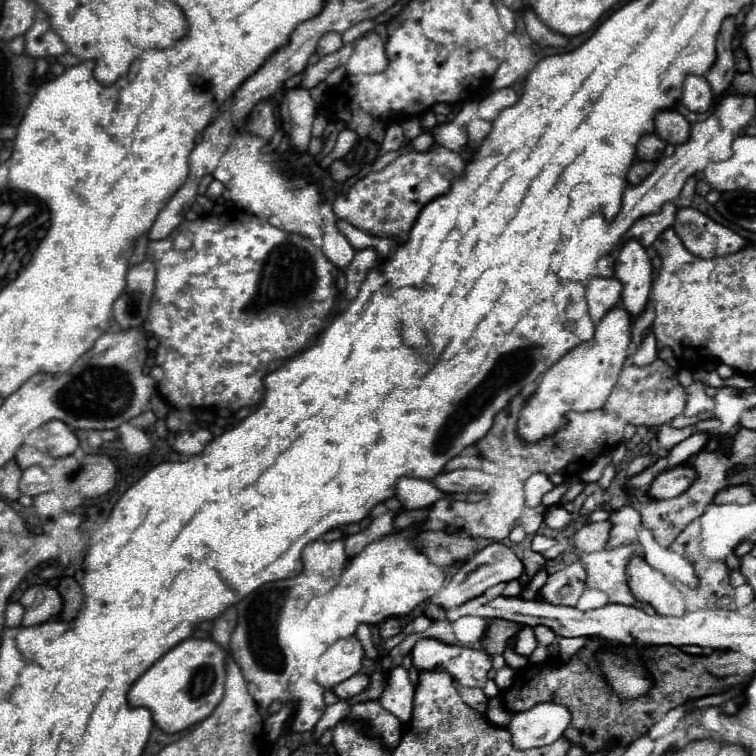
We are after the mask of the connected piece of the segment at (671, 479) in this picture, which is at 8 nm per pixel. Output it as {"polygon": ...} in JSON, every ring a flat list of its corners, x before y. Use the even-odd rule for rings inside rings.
{"polygon":[[682,464,658,474,648,488,648,496,656,500,674,498,674,496,680,496,692,482,694,482,694,470]]}

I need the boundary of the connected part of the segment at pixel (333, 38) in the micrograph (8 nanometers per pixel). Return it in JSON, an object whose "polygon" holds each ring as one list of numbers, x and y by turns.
{"polygon":[[328,32,328,34,324,34,324,36,318,40,316,52,318,52,320,56,326,56,326,54,336,52,338,48,342,48,342,36,340,36,338,32]]}

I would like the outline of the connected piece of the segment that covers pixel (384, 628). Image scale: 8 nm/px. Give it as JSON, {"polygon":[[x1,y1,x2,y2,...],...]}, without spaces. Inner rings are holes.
{"polygon":[[390,618,390,620,380,624,380,636,382,636,382,640,386,640,390,636,396,636,398,632,400,632,400,624,398,624,396,618]]}

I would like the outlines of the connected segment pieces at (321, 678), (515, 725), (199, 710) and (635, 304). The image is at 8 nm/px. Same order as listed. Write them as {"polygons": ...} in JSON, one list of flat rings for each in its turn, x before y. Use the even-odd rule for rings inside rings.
{"polygons":[[[356,636,336,640,318,660,316,682,324,688,332,688,361,669,365,658,362,644]],[[546,702,536,704,528,712,518,712,508,724,514,736,514,748,528,750,556,742,568,728,572,714,566,706]],[[186,638,132,684,128,704,148,708,154,724,164,732,174,734,210,716,224,696,224,678,226,650,208,638]],[[626,240,616,260,614,276,622,282,622,306,638,316,648,300,652,284,652,266,646,248,638,240]]]}

